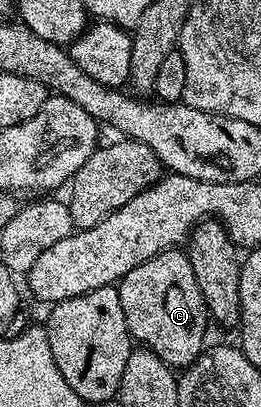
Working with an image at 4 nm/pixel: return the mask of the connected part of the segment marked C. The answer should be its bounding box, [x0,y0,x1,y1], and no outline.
[116,250,208,370]

